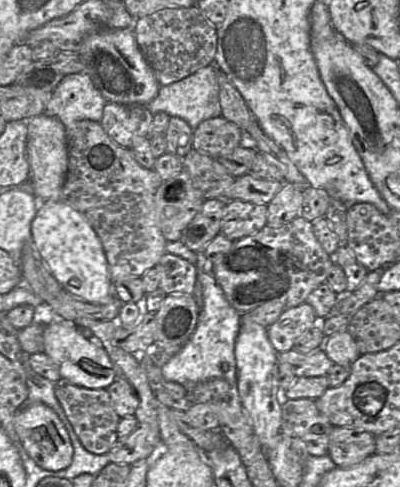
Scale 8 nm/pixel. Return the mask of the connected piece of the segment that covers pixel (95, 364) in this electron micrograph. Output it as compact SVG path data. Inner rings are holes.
M54 319L43 332L44 353L58 366L61 378L88 389L107 389L117 378L111 360L102 347L83 337L73 322Z

